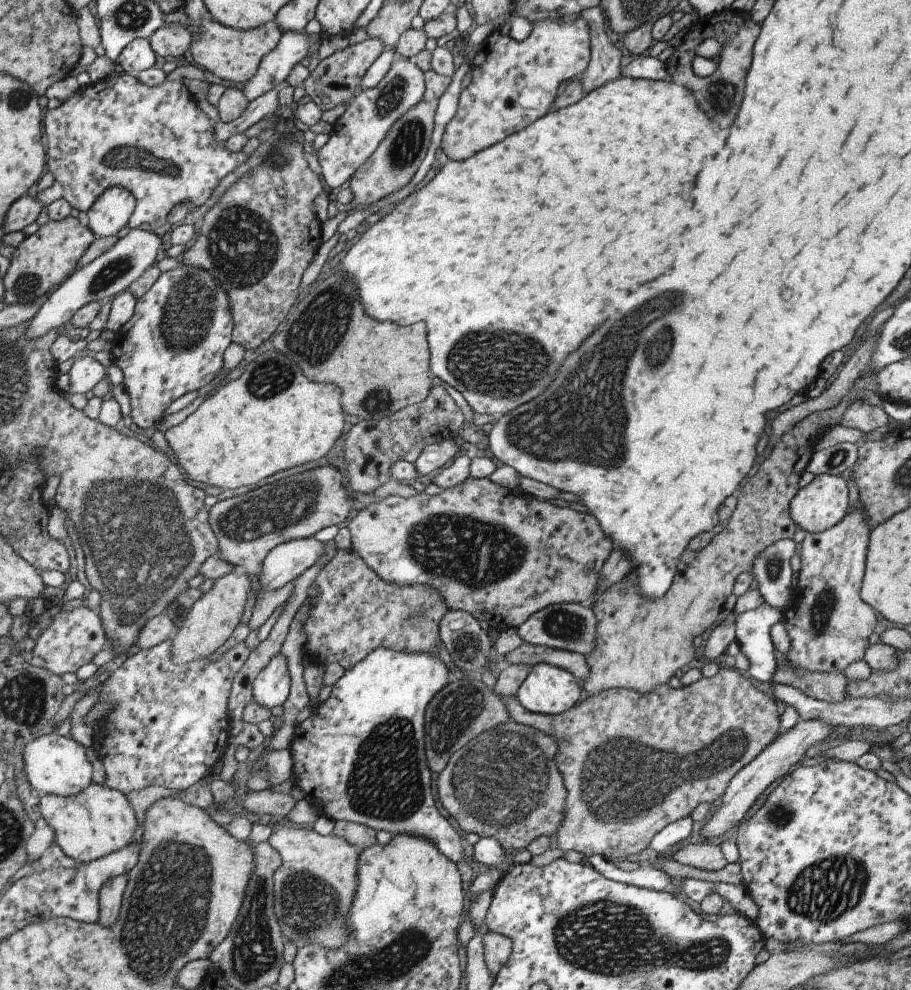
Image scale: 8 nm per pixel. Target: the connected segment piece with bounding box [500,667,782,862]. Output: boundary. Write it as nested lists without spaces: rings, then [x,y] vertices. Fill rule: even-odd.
[[[728,667],[719,668],[718,674],[710,678],[700,678],[698,682],[690,684],[690,686],[682,686],[681,688],[672,688],[669,684],[656,688],[650,694],[640,694],[636,690],[606,690],[602,694],[596,696],[588,696],[586,700],[578,702],[572,709],[566,710],[565,713],[546,716],[544,714],[536,714],[528,712],[524,706],[520,705],[516,696],[500,696],[506,704],[506,710],[511,717],[511,720],[521,723],[531,728],[540,730],[547,736],[554,736],[558,740],[558,754],[556,754],[556,766],[562,774],[564,786],[568,790],[568,798],[566,798],[566,821],[556,830],[556,838],[558,839],[558,849],[563,851],[574,850],[582,852],[586,859],[594,856],[600,856],[610,861],[625,860],[626,856],[630,859],[632,855],[640,855],[645,849],[649,849],[650,842],[660,830],[666,828],[676,820],[690,816],[694,809],[701,803],[708,802],[711,805],[716,805],[726,794],[732,778],[744,766],[747,766],[762,750],[766,749],[776,740],[776,736],[782,733],[780,725],[780,714],[778,714],[778,702],[774,698],[764,694],[756,688],[750,680],[746,679],[738,670],[730,670]]]

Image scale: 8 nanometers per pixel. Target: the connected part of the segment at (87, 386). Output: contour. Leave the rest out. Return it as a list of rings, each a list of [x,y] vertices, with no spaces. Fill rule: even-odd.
[[[81,357],[74,362],[69,372],[69,394],[86,395],[93,391],[98,382],[107,378],[107,368],[102,366],[95,357]]]

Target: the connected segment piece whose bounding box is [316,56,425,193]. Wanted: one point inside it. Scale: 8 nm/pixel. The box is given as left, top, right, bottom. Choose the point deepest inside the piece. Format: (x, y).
(358, 132)

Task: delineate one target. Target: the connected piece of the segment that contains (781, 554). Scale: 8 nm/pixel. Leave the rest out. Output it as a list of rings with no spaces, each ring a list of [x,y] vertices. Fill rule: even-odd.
[[[782,539],[764,548],[752,562],[750,574],[756,580],[755,586],[770,608],[776,608],[786,616],[790,610],[794,588],[790,559],[798,552],[798,545],[792,539]]]

